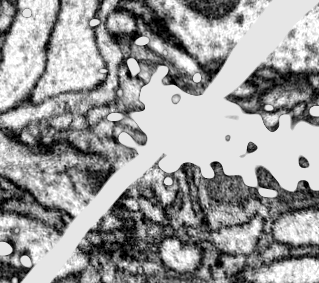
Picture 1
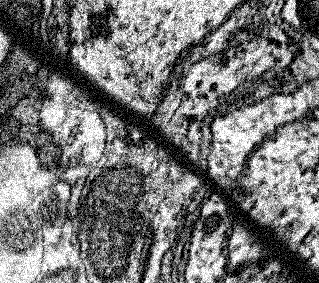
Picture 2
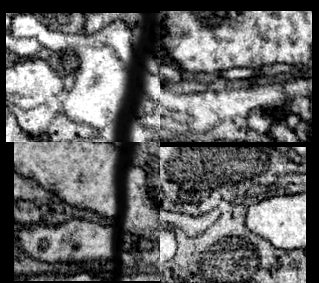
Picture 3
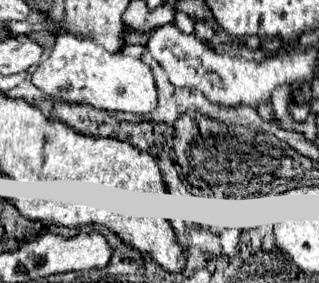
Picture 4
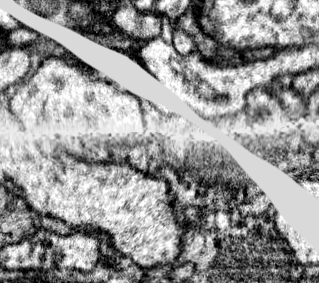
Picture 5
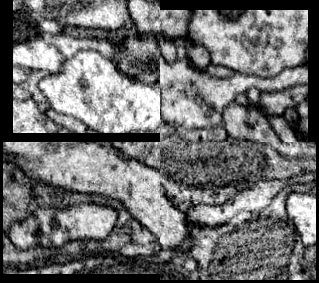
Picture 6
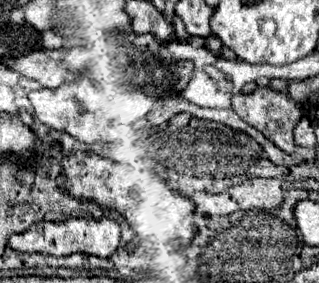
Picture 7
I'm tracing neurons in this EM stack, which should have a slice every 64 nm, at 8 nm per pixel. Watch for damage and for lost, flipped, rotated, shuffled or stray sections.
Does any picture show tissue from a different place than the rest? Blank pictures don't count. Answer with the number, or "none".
2

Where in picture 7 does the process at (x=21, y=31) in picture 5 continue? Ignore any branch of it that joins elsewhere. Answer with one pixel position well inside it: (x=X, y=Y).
(x=51, y=40)

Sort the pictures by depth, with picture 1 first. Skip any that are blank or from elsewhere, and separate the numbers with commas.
1, 3, 4, 5, 6, 7

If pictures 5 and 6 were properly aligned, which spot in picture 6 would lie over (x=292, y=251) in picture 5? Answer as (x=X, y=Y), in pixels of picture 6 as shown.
(x=296, y=230)

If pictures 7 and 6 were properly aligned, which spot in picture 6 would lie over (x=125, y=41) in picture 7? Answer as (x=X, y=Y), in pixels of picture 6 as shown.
(x=136, y=38)

